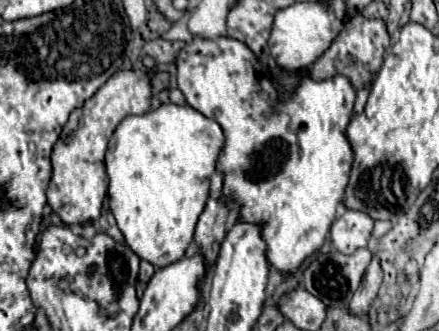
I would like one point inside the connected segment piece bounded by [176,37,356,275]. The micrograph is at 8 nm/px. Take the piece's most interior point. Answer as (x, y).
(286, 162)

